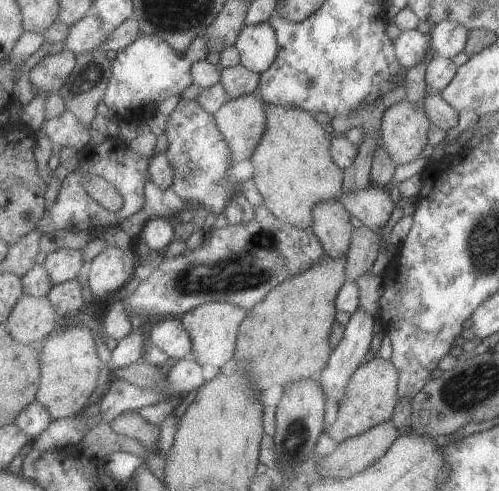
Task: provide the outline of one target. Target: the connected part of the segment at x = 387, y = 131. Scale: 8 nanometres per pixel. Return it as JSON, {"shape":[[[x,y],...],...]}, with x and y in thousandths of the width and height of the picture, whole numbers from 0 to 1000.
{"shape":[[[808,204],[776,220],[766,234],[766,295],[780,308],[794,336],[836,328],[856,295],[856,271],[866,246],[850,214],[836,218]]]}

